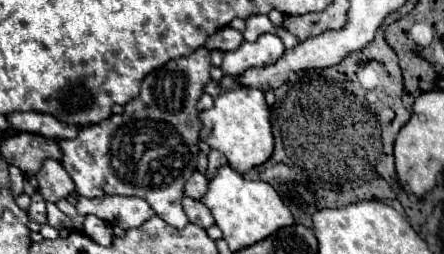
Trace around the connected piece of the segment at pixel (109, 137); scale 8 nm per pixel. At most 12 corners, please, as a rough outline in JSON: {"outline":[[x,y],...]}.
{"outline":[[210,49],[60,141],[76,193],[144,197],[182,229]]}

